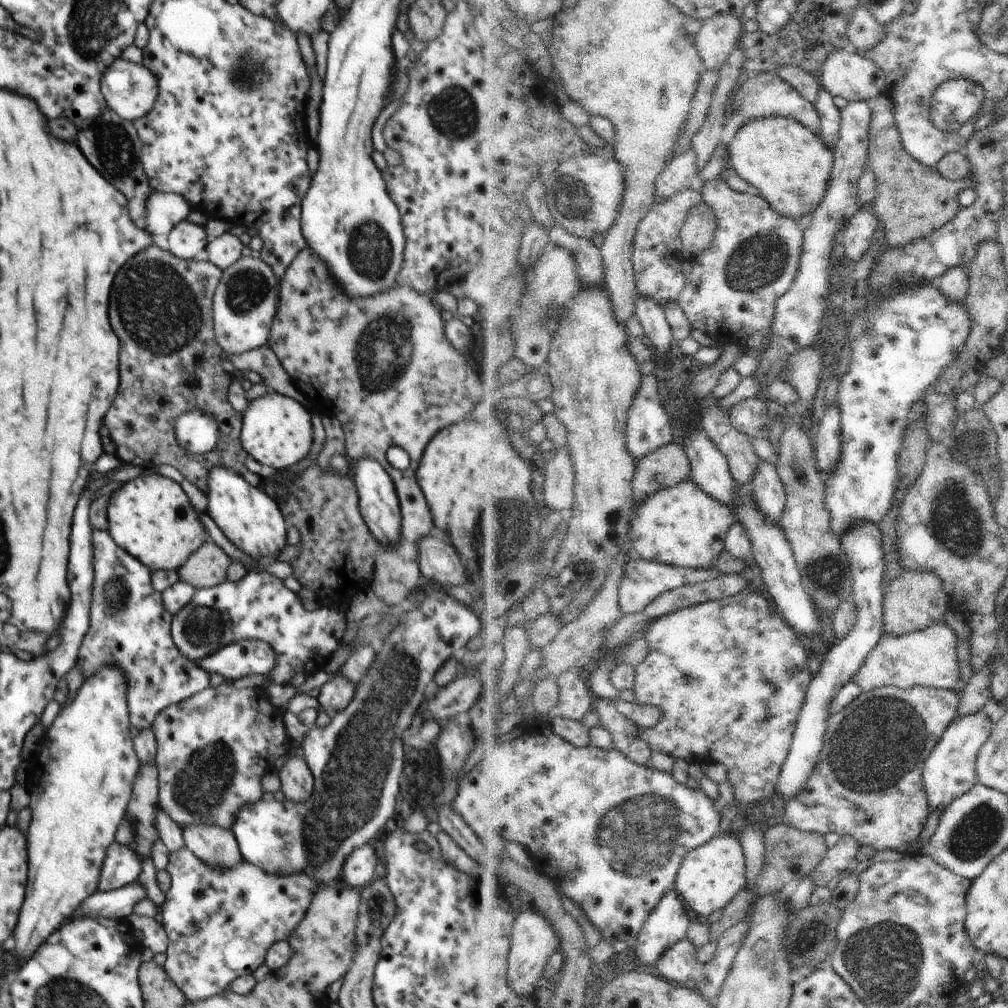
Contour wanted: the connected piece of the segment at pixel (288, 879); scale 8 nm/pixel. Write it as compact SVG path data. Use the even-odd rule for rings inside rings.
M186 846L169 854L165 870L170 874L171 886L165 894L160 921L169 939L163 968L187 1001L192 1003L217 996L230 989L236 978L252 975L264 964L265 955L272 944L289 940L306 916L319 889L318 884L304 872L268 874L248 860L240 860L234 868L212 868L206 866L204 860L200 862L200 858Z

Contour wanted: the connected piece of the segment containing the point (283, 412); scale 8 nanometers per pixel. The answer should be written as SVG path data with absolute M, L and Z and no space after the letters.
M275 390L248 403L242 415L240 442L242 448L260 464L276 471L290 470L308 458L314 444L312 415L297 400Z

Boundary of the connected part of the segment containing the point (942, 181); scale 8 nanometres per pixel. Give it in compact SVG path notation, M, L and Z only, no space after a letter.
M884 92L872 104L875 114L872 120L869 166L877 173L880 182L875 214L884 224L888 250L898 250L931 236L955 219L962 211L960 194L969 188L974 190L975 179L970 172L964 179L949 180L936 167L928 167L917 160L904 146L895 100Z

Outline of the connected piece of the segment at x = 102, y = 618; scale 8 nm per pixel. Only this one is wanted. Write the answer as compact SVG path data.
M107 530L94 532L94 582L91 600L89 629L80 646L78 664L84 672L82 674L84 678L92 678L104 664L110 661L116 663L116 666L122 670L126 678L126 702L128 702L131 726L139 730L151 728L158 712L210 686L210 675L194 661L186 658L174 644L171 635L173 615L164 608L161 592L152 588L149 568L120 548Z

